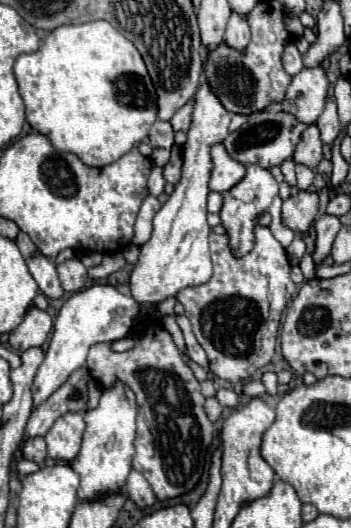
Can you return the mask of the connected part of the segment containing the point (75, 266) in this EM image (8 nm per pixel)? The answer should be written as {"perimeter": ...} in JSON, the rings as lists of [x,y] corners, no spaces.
{"perimeter":[[[77,258],[57,264],[57,272],[59,272],[59,280],[65,292],[79,292],[89,282],[87,268]]]}

